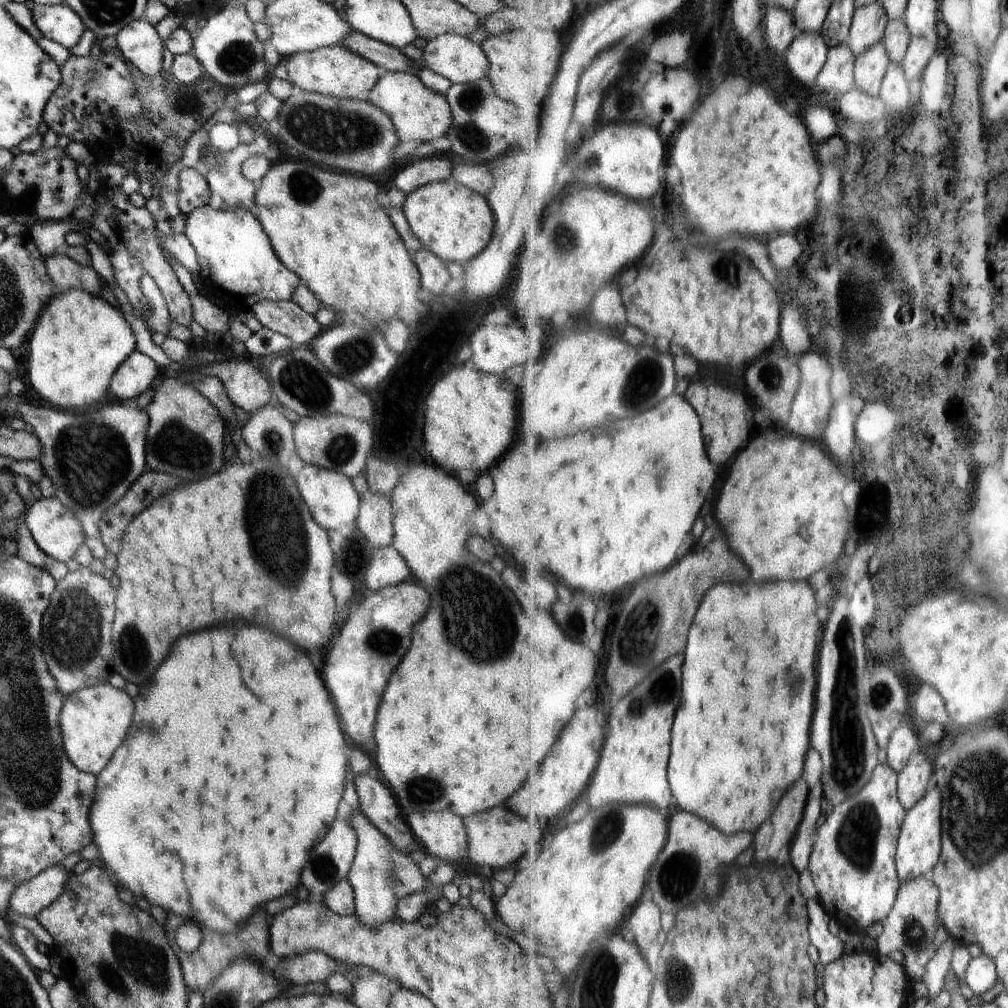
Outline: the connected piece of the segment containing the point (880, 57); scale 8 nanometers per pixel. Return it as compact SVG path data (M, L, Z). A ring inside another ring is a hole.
M884 41L872 46L855 64L856 87L872 96L881 96L886 71L891 60Z

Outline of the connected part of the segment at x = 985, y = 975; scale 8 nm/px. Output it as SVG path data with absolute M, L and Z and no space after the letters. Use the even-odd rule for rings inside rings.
M988 954L973 958L967 968L965 982L976 995L986 994L1000 982L998 964Z

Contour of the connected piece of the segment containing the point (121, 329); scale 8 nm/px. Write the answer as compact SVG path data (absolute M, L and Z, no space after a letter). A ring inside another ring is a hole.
M66 290L49 299L28 338L26 381L53 407L93 409L106 401L112 374L136 350L134 332L120 311L84 290Z

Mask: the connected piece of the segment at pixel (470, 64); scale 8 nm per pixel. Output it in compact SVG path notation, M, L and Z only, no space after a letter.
M452 33L427 41L422 60L425 68L448 78L452 84L486 79L489 69L479 44Z

